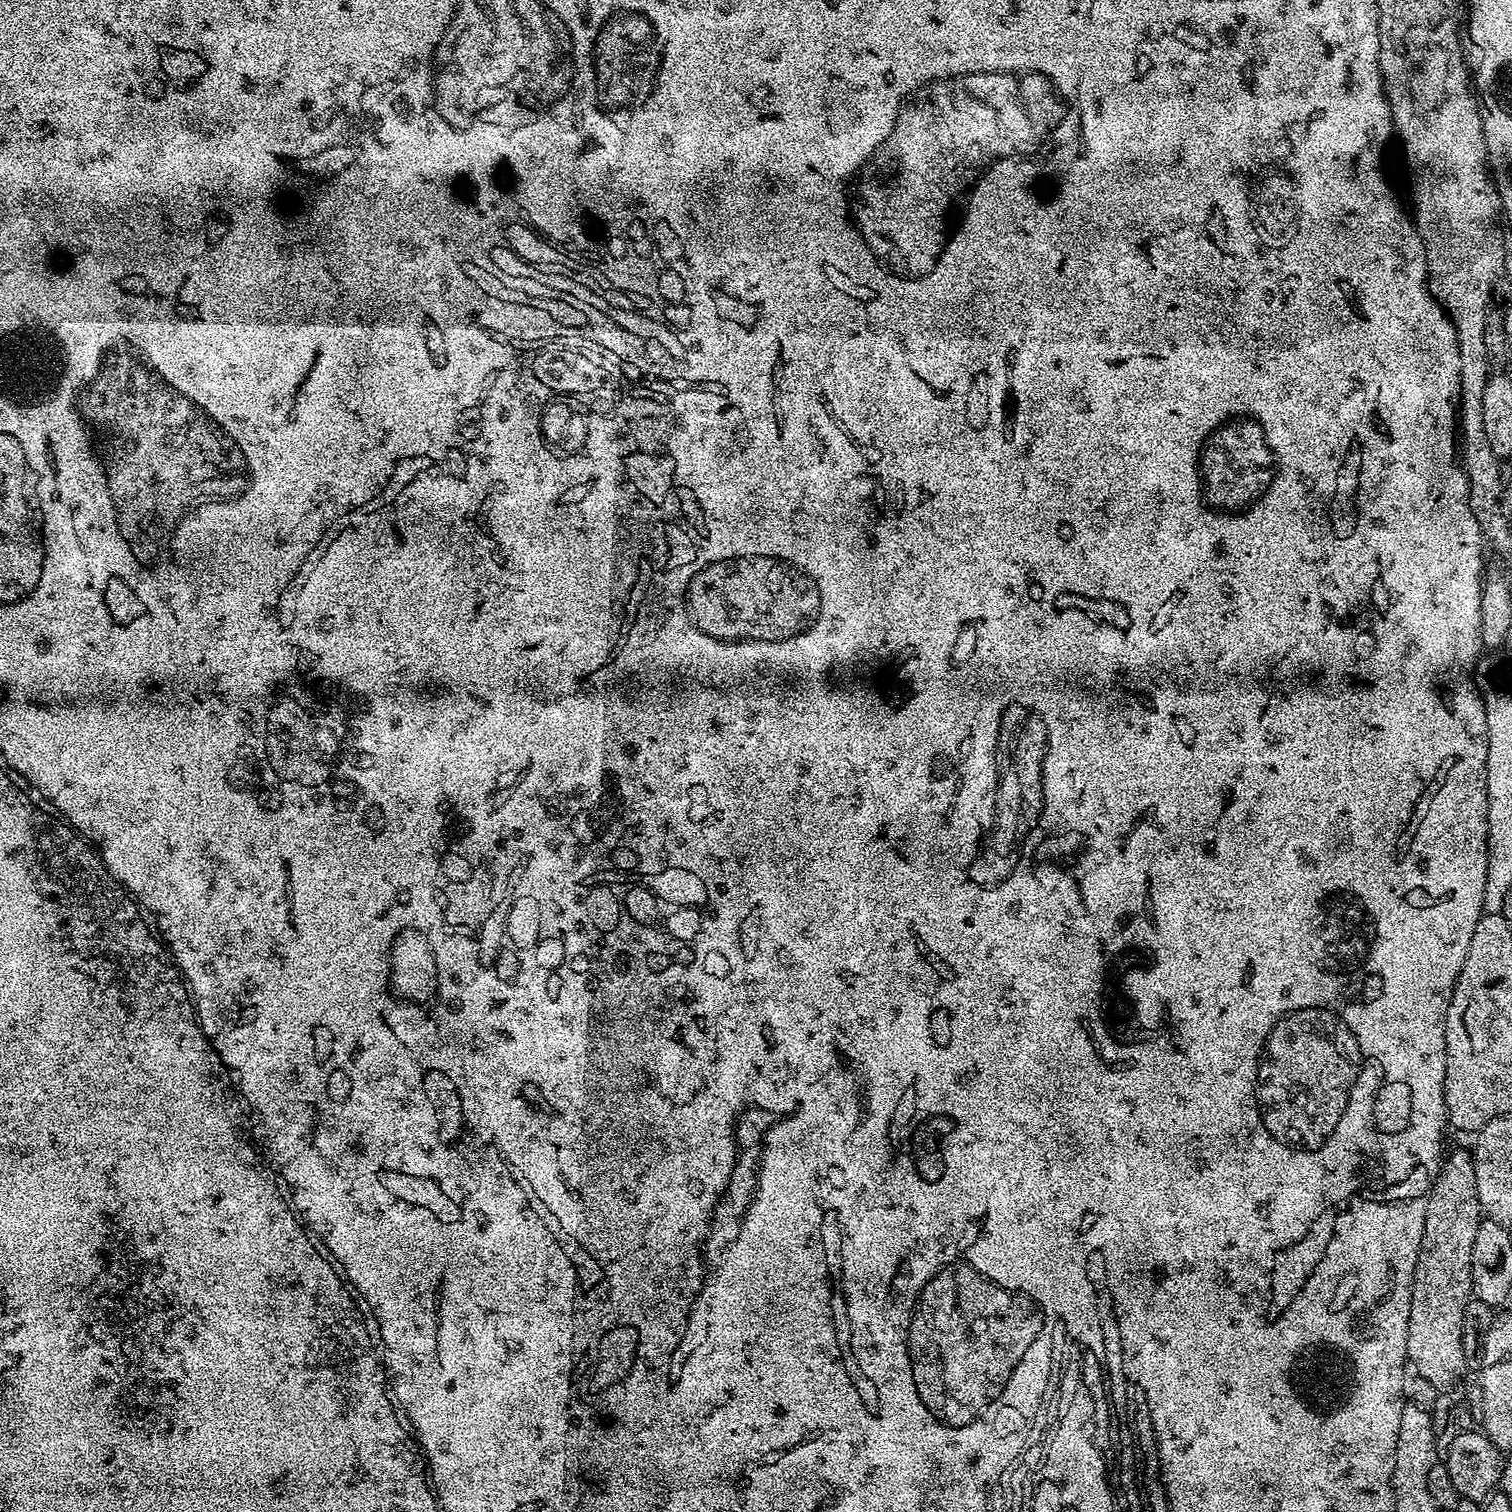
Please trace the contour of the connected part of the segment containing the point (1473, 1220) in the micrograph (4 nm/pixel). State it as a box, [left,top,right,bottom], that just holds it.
[1406,1151,1482,1390]

